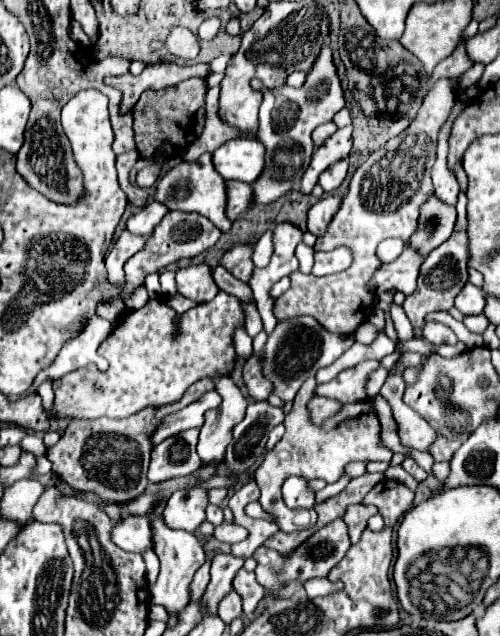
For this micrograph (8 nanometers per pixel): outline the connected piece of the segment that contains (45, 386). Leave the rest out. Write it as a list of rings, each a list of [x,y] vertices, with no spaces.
[[[48,379],[48,381],[44,381],[40,387],[37,389],[37,393],[42,398],[42,406],[44,407],[44,410],[50,414],[52,417],[51,407],[53,405],[54,400],[54,393],[52,389],[52,381]]]

